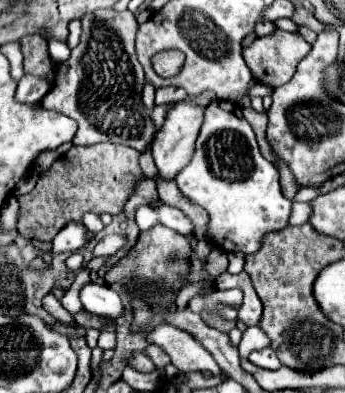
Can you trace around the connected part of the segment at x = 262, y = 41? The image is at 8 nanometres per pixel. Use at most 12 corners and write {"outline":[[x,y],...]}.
{"outline":[[275,28],[255,38],[243,58],[258,83],[293,78],[311,44]]}

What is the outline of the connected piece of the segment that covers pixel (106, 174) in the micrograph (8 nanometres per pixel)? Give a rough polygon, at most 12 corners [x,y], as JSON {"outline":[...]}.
{"outline":[[73,146],[19,196],[19,234],[49,242],[119,214],[157,178],[149,148]]}

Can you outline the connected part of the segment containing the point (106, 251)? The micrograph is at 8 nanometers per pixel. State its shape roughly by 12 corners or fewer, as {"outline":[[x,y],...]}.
{"outline":[[120,234],[106,235],[94,257],[112,255],[126,242]]}

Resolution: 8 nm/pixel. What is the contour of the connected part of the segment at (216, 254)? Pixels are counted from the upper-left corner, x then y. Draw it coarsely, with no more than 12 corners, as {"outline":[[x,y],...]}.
{"outline":[[213,248],[205,270],[211,278],[227,268],[227,252]]}

